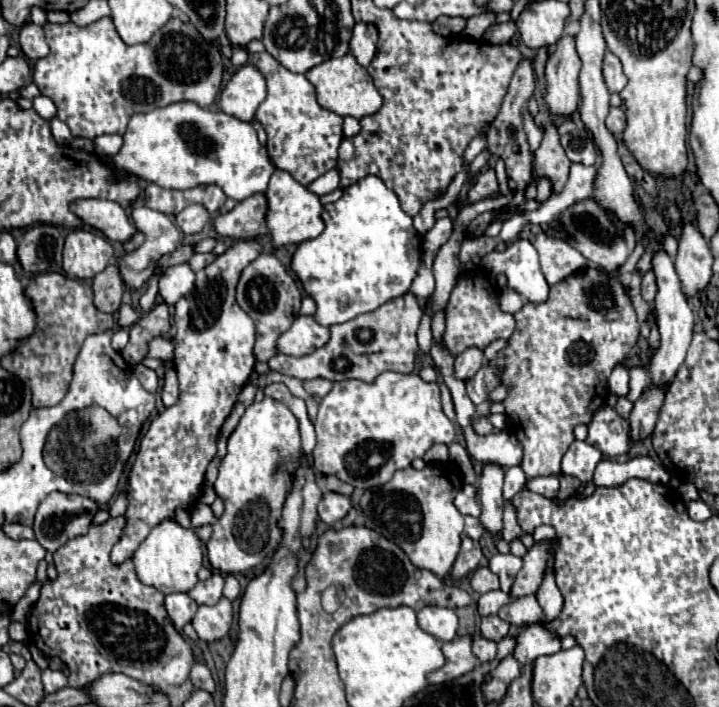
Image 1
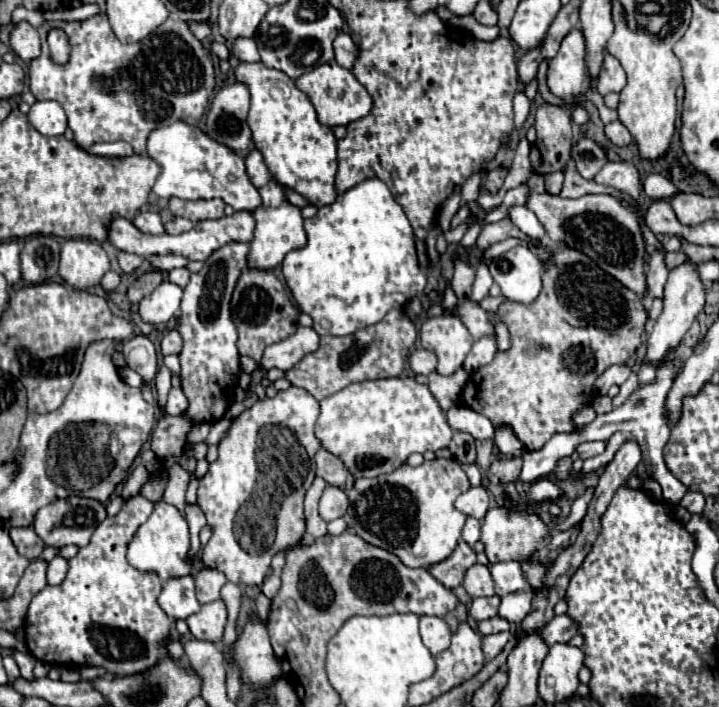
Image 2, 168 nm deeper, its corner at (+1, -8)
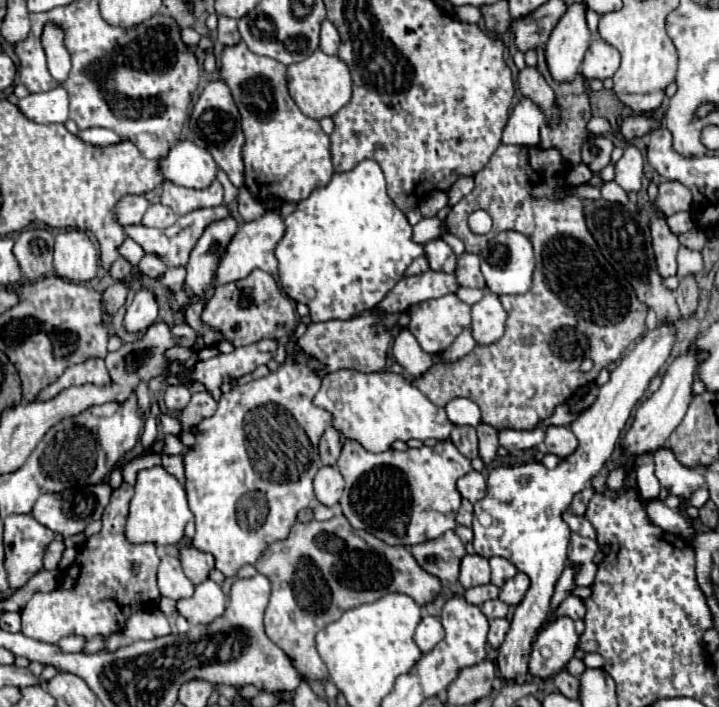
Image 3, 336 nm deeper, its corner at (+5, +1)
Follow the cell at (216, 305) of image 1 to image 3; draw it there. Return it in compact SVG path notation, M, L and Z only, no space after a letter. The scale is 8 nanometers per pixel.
M227 216L227 218L223 218L223 220L219 220L219 222L213 222L211 226L207 226L207 230L201 234L201 238L199 238L199 242L195 244L195 248L193 248L193 252L191 252L191 256L189 256L189 262L187 262L187 278L185 278L185 290L187 290L187 294L189 296L195 296L197 300L187 308L187 312L185 312L185 322L191 326L191 328L195 328L197 332L201 332L201 338L197 340L197 344L195 344L195 350L199 350L199 348L205 348L205 346L211 346L211 344L215 344L217 340L221 340L223 336L221 336L221 332L217 332L217 330L211 330L209 326L205 326L203 322L201 322L201 312L203 312L203 306L205 306L205 302L209 300L209 296L211 296L211 292L213 292L213 282L215 282L215 270L217 270L217 264L219 264L219 258L221 258L221 254L225 252L225 248L227 248L227 244L231 242L231 238L235 236L235 232L237 232L237 220L233 218L233 216Z

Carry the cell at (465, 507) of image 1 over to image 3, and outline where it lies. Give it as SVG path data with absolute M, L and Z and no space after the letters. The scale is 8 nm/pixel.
M471 470L469 474L465 474L463 478L457 480L457 488L461 492L463 498L467 498L469 502L477 502L481 498L485 498L487 494L487 484L485 484L485 478L481 472L477 470Z

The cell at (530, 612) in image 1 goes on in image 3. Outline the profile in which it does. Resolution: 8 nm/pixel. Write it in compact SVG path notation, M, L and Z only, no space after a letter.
M517 572L515 578L507 580L501 588L499 600L503 600L505 604L519 604L525 596L525 592L529 590L529 578L523 572Z

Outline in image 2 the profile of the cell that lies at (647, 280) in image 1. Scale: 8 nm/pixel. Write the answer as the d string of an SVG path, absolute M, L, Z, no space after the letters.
M663 249L661 251L653 251L651 259L649 259L649 269L647 269L647 297L649 299L657 299L663 295L663 287L669 275L669 269L663 263Z

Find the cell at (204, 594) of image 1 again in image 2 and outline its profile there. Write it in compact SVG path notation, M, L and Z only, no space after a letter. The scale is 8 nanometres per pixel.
M203 569L195 575L195 585L197 585L197 601L201 605L211 603L215 599L219 599L221 595L221 587L227 583L225 575L215 571L215 569Z

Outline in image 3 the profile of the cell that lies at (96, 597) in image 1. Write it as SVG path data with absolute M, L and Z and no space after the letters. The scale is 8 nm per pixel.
M125 482L117 490L113 490L111 502L103 514L101 532L89 536L87 542L79 548L79 554L71 564L71 568L65 572L65 580L61 582L61 586L47 594L43 592L33 594L33 598L21 610L21 632L25 636L49 644L59 642L63 636L75 636L75 634L87 640L91 640L97 634L107 638L113 632L121 632L131 614L139 612L147 602L159 598L159 588L157 588L159 556L155 552L155 544L131 544L125 538L125 522L127 522L131 498L133 498L133 486Z

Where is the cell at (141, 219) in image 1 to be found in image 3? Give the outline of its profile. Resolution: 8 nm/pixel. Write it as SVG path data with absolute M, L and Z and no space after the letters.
M125 194L117 206L115 206L115 214L117 214L117 222L121 226L131 226L131 224L139 224L141 216L145 214L145 210L149 208L149 202L143 196L133 196L133 194Z

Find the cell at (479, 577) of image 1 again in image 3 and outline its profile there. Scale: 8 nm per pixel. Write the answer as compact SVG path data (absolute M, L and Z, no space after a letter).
M479 554L463 556L459 582L461 582L463 588L473 588L473 586L489 584L489 560L479 556Z

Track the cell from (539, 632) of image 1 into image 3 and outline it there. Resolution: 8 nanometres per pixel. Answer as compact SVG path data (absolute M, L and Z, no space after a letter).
M569 596L557 610L555 610L555 616L569 616L573 620L579 620L585 616L585 606L583 606L583 600L579 596Z

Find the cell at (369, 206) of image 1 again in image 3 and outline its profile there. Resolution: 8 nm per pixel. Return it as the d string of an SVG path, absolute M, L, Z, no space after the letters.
M363 160L349 172L335 172L327 186L315 188L285 218L285 234L275 248L281 288L295 302L309 306L313 322L347 320L373 308L401 280L407 266L423 254L423 246L411 240L411 224L385 190L385 178L375 160Z

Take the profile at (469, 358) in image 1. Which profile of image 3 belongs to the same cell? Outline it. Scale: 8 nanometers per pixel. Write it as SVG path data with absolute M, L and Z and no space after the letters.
M487 292L473 306L471 318L473 318L473 338L477 340L477 344L493 344L505 332L507 312L503 310L499 296L493 292Z

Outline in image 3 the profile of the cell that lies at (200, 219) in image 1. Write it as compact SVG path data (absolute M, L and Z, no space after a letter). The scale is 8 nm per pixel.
M151 204L147 208L147 214L143 214L141 224L151 226L151 228L169 228L175 224L175 220L177 220L177 216L173 214L171 208L167 208L163 204Z

